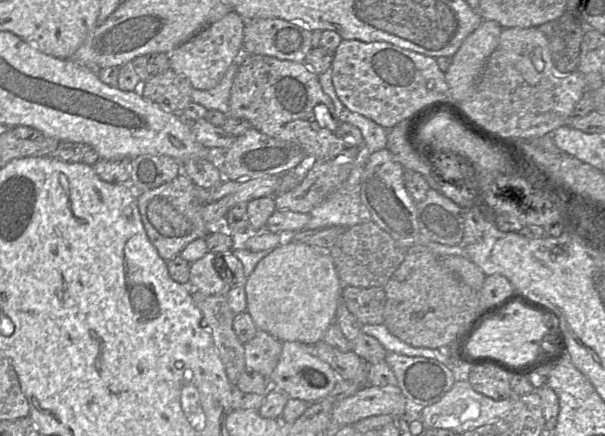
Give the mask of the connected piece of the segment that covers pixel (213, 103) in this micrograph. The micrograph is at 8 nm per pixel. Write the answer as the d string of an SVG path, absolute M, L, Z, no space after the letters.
M244 52L241 53L240 57L230 65L216 87L210 90L198 90L193 88L191 92L191 102L200 104L207 110L217 110L227 115L229 112L231 87L243 59Z

